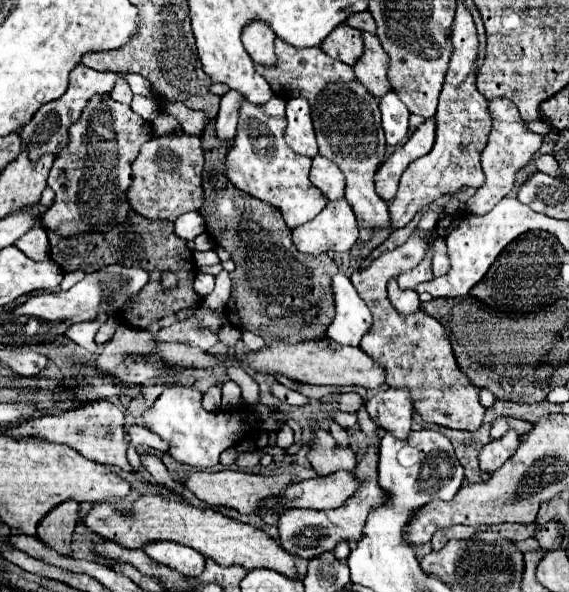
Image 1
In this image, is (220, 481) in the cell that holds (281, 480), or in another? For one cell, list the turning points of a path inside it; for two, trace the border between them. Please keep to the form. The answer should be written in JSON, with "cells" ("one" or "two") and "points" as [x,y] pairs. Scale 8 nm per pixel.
{"cells":"one","points":[[258,488]]}

